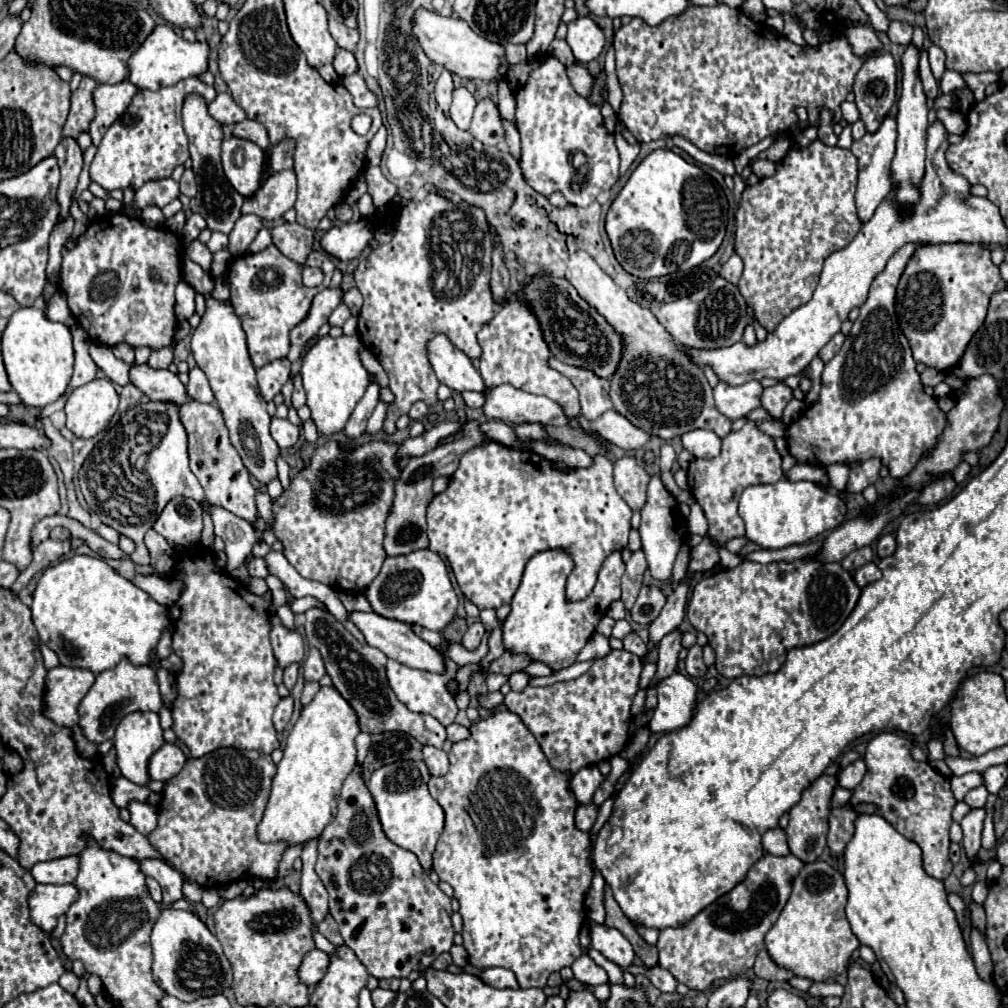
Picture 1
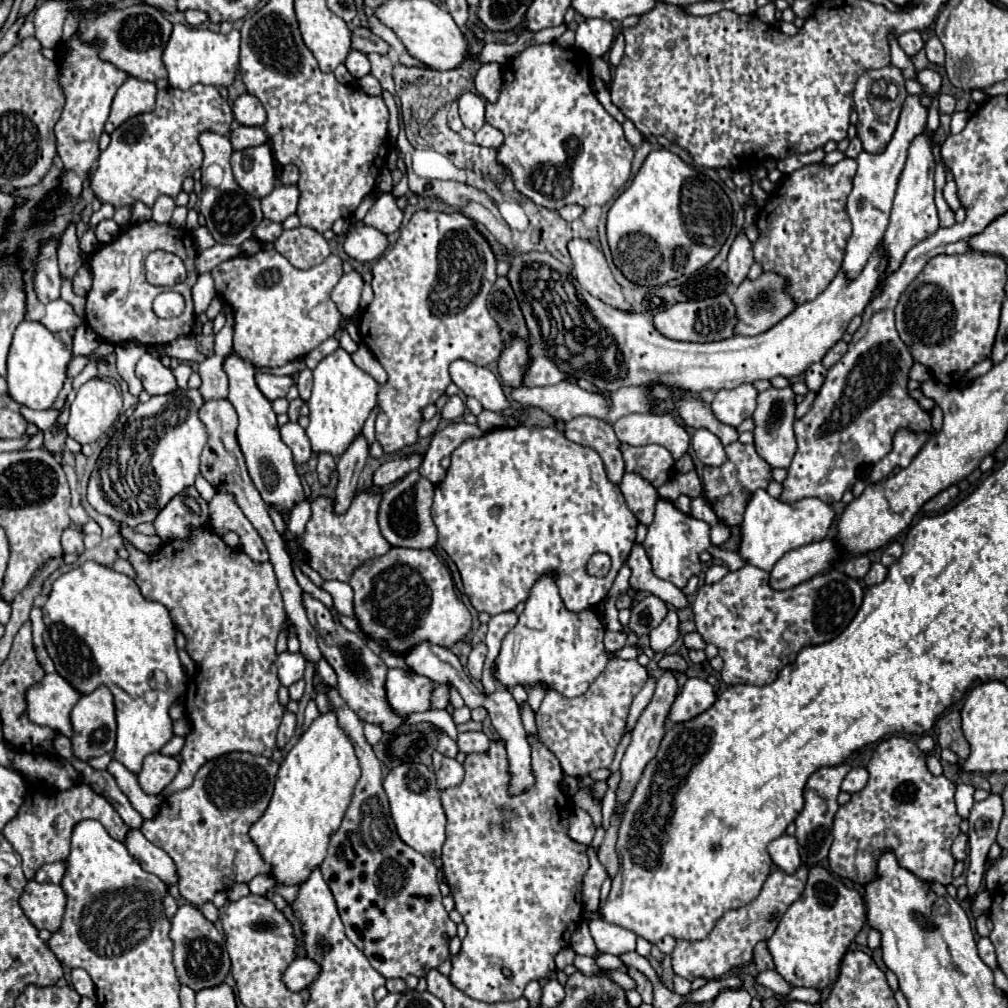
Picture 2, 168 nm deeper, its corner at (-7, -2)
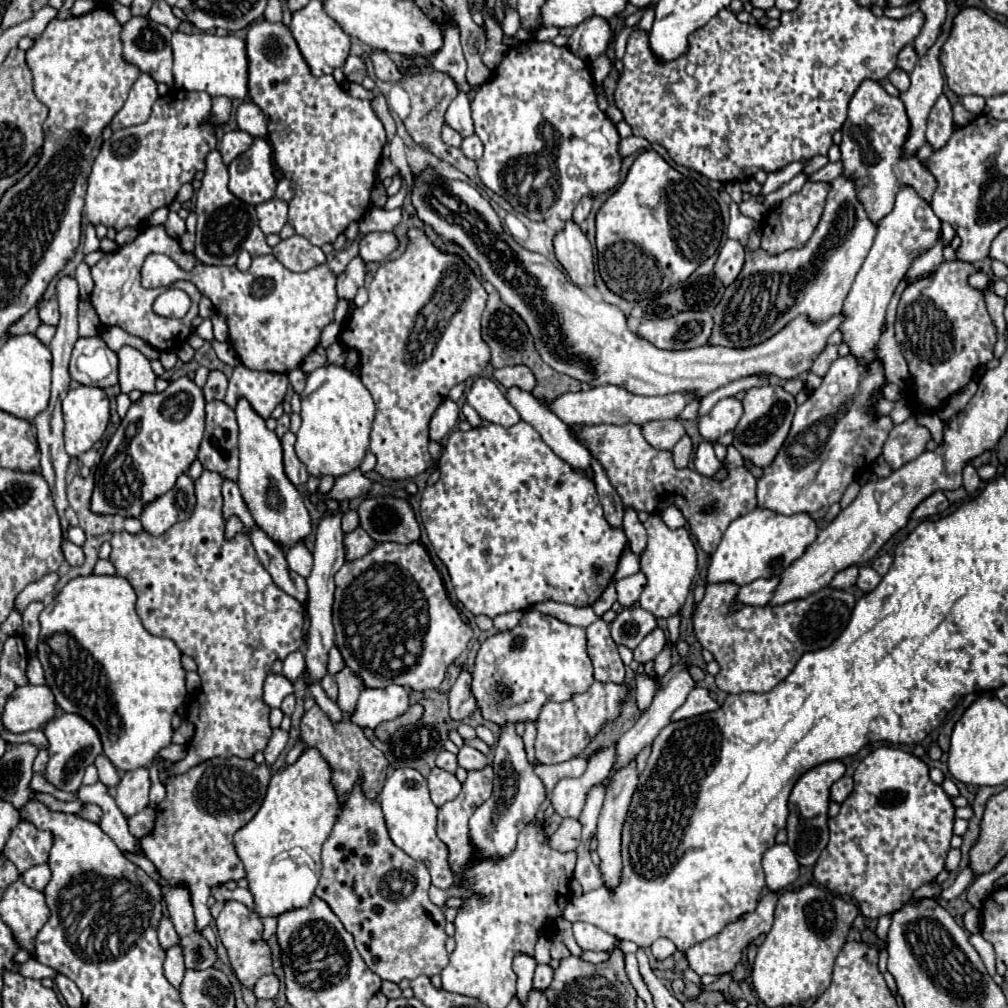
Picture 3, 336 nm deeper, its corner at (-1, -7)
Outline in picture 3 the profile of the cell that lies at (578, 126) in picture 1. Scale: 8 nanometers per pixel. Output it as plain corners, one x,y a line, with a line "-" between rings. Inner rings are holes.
537,39
513,45
487,83
471,99
471,113
475,133
485,145
485,153
479,161
481,181
531,221
543,221
549,215
559,215
567,221
583,197
589,195
595,199
619,183
621,137
611,119
597,107
589,65
567,47
541,43

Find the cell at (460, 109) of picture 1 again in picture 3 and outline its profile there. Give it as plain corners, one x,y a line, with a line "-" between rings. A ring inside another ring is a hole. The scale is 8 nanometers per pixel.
459,93
451,101
445,113
445,123
453,127
461,137
473,135
473,119
471,119
471,109
469,109
469,99
465,93

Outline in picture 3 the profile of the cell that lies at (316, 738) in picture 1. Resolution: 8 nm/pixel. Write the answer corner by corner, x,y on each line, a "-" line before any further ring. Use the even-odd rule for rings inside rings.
307,747
295,763
285,765
283,769
273,773
261,809
245,827
241,827
235,833
235,849
245,865
249,891
255,897
255,911
261,917
281,915
289,909
309,905
313,891
319,883
321,847
327,841
327,837
335,825
339,809
341,809
341,803
339,803
337,791
333,787
333,771
331,771
329,763
321,757
319,749

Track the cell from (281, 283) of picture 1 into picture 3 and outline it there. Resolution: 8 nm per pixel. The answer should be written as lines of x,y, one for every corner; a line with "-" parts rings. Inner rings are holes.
149,255
141,267
141,285
143,287
169,287
179,279
191,281
201,295
209,297
219,315
225,317
229,325
229,341
235,349
239,361
253,369
253,371
273,371
273,373
289,373
301,365
301,361
319,345
321,331
333,323
333,313
337,307
337,293
335,293
335,273
329,269
327,263
317,265
305,273
293,273
283,267
273,255
255,257
247,271
239,271
235,265
231,267
215,267
197,263
191,271
183,271
173,259
167,255

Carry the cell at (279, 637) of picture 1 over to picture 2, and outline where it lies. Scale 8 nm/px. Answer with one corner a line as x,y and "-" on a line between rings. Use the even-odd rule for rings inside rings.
283,652
277,658
277,678
283,686
291,686
293,682
303,678
303,670
305,670
305,660
301,654
291,654
291,652

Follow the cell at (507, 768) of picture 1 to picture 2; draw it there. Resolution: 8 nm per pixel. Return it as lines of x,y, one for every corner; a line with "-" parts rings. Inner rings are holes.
529,736
529,744
533,748
533,768
535,768
535,788
531,792
523,792
523,796
507,796
507,754
503,752
505,744
503,742
491,742
491,748
485,754
469,754
465,760
465,778
459,786
447,788
441,792
441,802
445,808
447,816
447,840
443,846
443,870
449,880
451,896
455,900
455,910
463,916
463,924
467,926
467,936
463,938
459,954
451,956
453,970
449,974
449,980
455,988
465,992
467,996
481,1000
481,1002
507,1002
507,1000
517,1000
523,994
523,988
531,980
545,980
555,972
555,954
561,948
569,946
571,934
577,930
583,914
583,902
581,902
581,880
583,872
587,872
587,856
583,862
583,852
587,852
585,844
577,844
567,836
567,816
571,812
571,802
561,790
561,780
563,780
563,770
559,766
559,760
551,750
547,750
537,736
-
503,970
509,970
511,976
505,976

